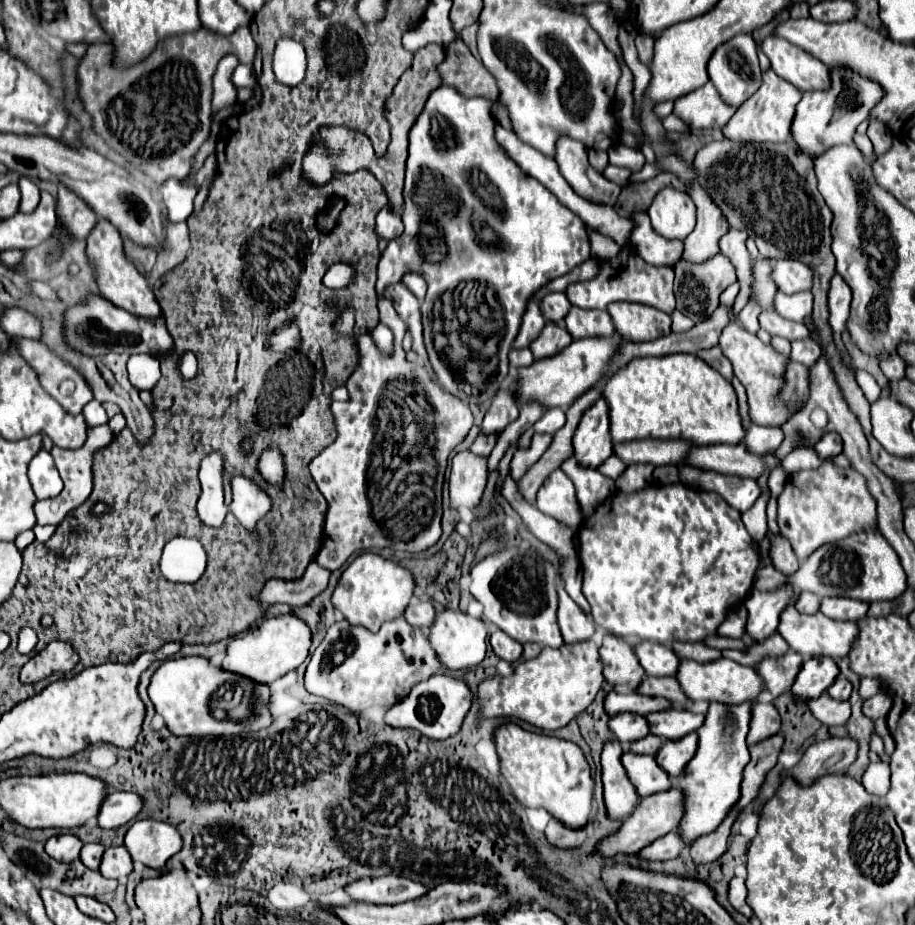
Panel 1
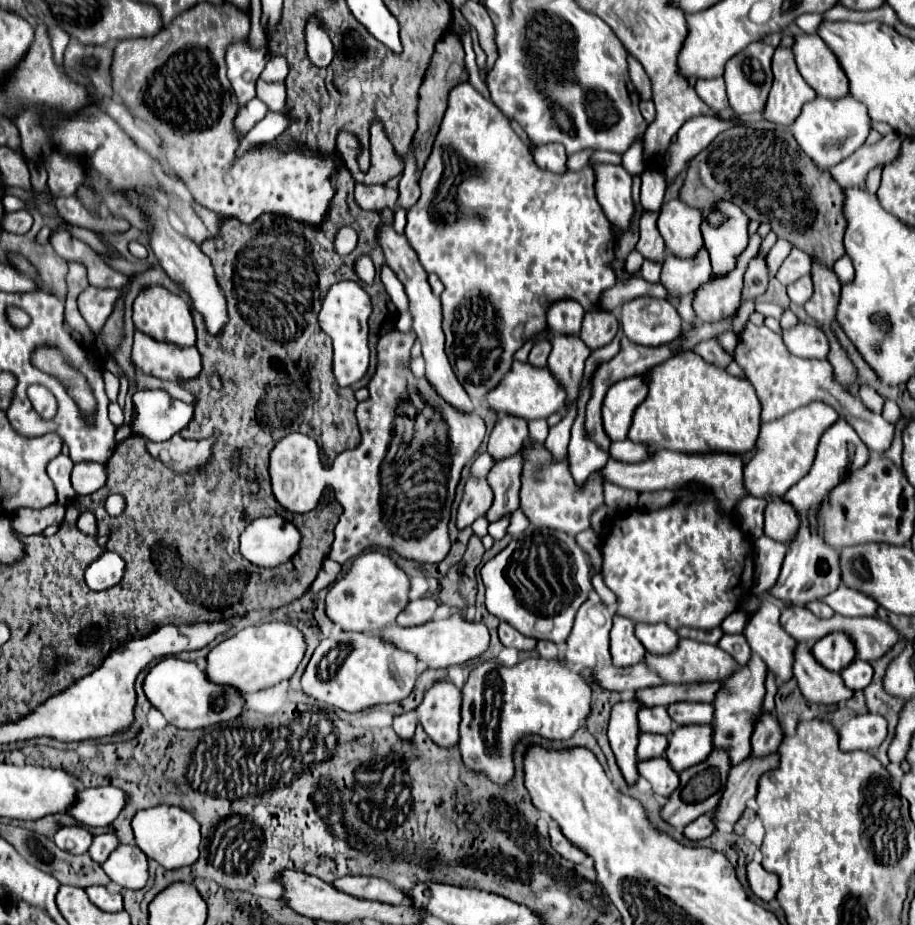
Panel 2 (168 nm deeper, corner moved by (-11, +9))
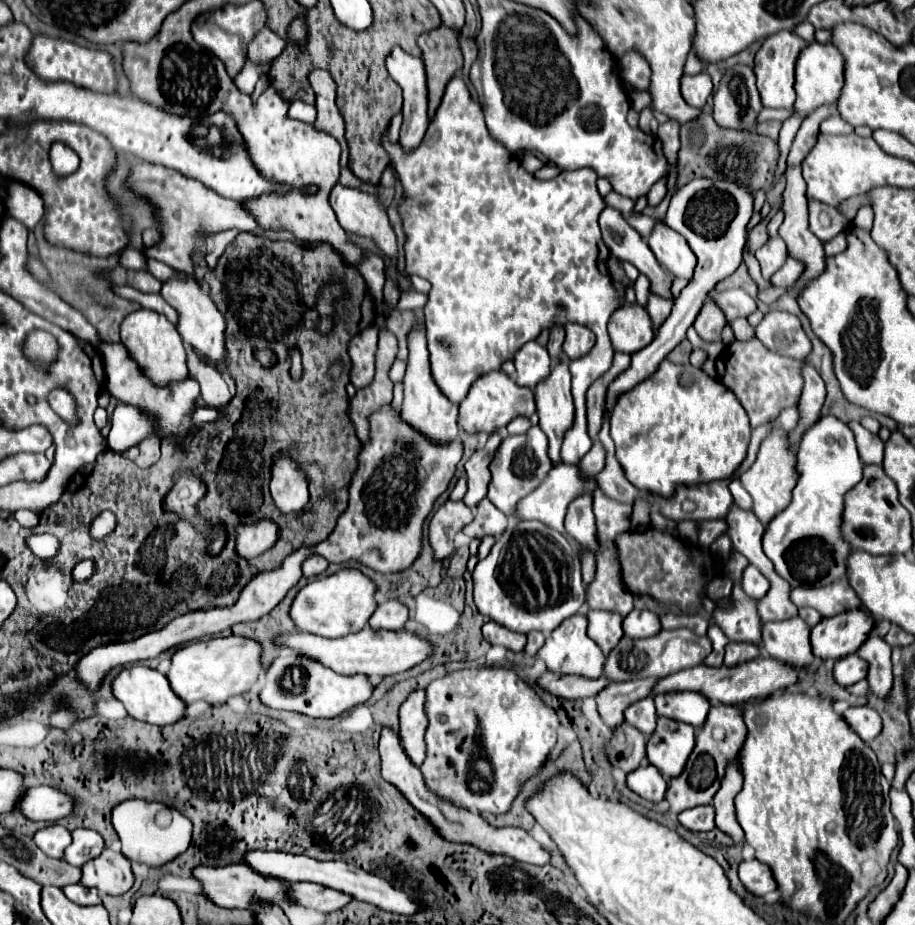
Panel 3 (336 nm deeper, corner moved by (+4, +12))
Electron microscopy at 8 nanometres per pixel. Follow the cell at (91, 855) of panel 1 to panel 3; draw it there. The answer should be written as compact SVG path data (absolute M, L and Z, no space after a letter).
M76 829L72 831L72 843L68 845L64 859L76 867L96 859L104 849L104 839L98 831L92 829Z

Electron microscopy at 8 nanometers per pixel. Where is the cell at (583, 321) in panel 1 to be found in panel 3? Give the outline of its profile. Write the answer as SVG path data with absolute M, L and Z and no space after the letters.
M568 323L568 325L564 325L564 329L566 329L566 341L564 341L562 349L564 349L566 357L576 359L576 357L586 355L592 349L596 337L590 329L586 329L584 325L578 325L578 323Z

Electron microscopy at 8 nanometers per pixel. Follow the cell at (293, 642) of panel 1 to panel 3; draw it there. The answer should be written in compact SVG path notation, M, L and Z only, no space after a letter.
M228 635L180 647L172 657L172 667L166 677L176 695L182 697L186 703L194 703L200 699L208 703L224 703L232 695L250 691L262 671L262 645L248 637Z

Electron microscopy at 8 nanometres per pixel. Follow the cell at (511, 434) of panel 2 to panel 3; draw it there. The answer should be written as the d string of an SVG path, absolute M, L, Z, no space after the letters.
M496 431L488 437L484 449L474 451L472 457L466 461L464 467L468 473L468 493L464 495L464 501L468 507L478 505L478 501L486 497L486 489L490 481L490 463L500 443L502 443L502 433Z

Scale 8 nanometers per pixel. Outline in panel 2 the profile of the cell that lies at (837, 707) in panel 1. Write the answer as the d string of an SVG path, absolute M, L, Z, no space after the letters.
M797 642L795 646L795 660L793 660L793 676L803 692L803 696L811 702L819 702L819 704L839 704L839 702L845 702L853 696L853 692L849 688L845 688L843 684L843 678L827 668L823 668L815 656L811 654L811 648L807 648L805 642Z

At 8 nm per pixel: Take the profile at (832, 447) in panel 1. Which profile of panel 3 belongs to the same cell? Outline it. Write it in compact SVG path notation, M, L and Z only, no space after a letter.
M832 415L822 417L818 423L814 423L802 437L798 453L796 453L796 473L798 481L792 489L792 501L790 505L772 519L772 523L766 525L764 531L764 553L774 563L776 573L790 583L790 587L824 587L834 583L836 579L844 577L844 561L850 553L850 545L840 537L840 511L844 507L844 493L856 485L862 477L862 461L856 451L854 435L848 429L848 425Z

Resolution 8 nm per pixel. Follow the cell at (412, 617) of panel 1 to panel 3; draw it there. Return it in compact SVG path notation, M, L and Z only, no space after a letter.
M386 601L386 603L378 605L374 615L370 617L370 625L374 629L402 631L406 621L408 621L408 607L402 605L400 601Z

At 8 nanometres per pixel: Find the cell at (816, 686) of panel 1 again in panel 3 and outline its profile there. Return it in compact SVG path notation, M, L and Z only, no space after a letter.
M852 609L848 613L840 613L828 619L822 619L810 633L810 643L812 643L812 653L820 659L842 659L850 653L854 653L860 647L860 641L864 641L864 637L868 637L868 633L872 631L872 617L862 613L860 609Z

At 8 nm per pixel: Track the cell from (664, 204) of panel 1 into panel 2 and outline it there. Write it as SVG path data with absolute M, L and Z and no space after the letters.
M669 200L661 206L659 232L665 240L665 248L679 258L695 258L703 246L701 226L703 216L697 208L683 204L681 200Z

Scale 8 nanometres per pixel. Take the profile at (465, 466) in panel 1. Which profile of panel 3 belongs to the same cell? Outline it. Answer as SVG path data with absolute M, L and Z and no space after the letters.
M448 499L430 521L430 545L436 553L436 559L448 559L454 551L454 535L462 531L474 519L472 509L464 501Z

